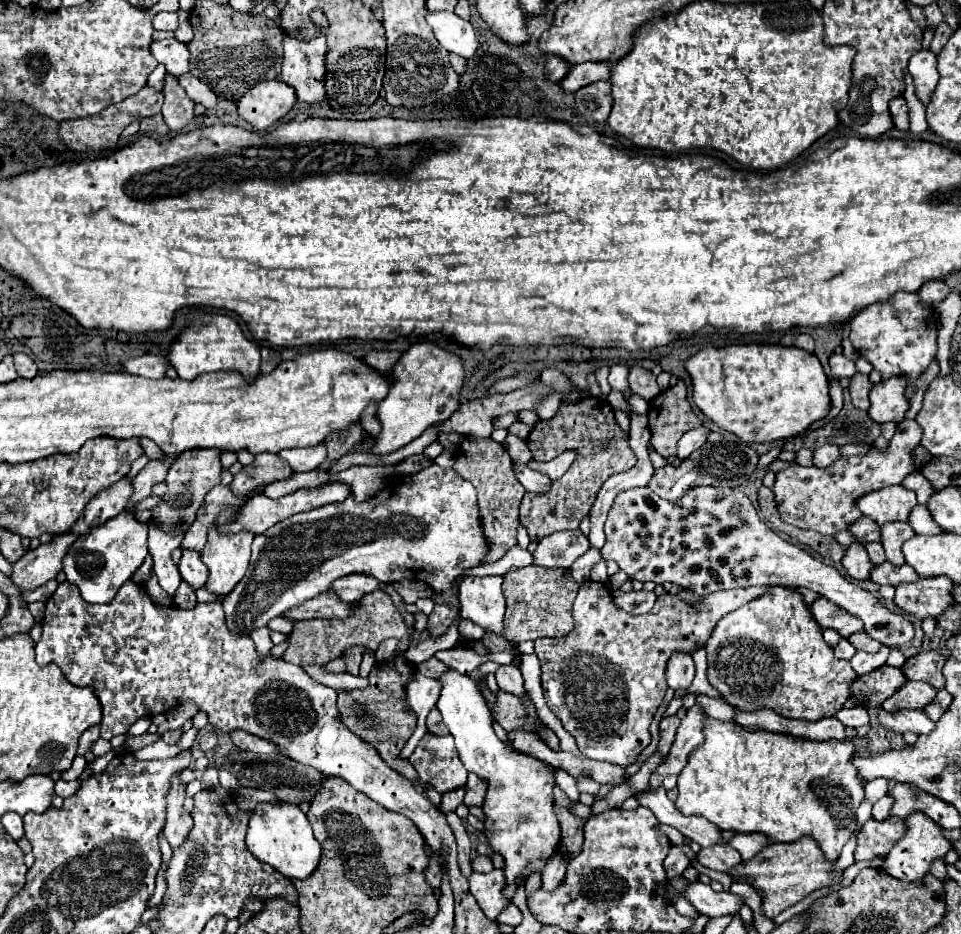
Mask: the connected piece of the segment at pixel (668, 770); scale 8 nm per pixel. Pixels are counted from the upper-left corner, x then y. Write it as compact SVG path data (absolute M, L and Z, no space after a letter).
M694 704L686 712L686 716L682 718L680 728L676 732L676 742L672 744L668 760L656 768L656 772L650 778L650 786L660 786L666 776L680 774L680 770L688 762L688 756L704 742L704 734L702 734L704 718L706 718L706 712L700 704Z

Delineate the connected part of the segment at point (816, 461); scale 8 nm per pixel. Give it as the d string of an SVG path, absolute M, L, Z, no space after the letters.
M826 444L826 446L820 446L820 448L814 450L812 464L818 466L818 468L826 468L826 466L830 466L832 462L836 462L836 458L840 458L838 446L834 446L834 444Z

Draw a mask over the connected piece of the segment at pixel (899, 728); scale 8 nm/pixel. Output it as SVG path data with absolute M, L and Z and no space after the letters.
M880 710L878 720L884 728L894 732L914 732L914 734L928 734L934 728L934 722L922 710L898 710L896 714L888 714Z

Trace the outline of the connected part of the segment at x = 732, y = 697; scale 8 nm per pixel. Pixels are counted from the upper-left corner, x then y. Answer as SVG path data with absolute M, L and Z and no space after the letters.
M772 586L762 598L748 602L730 614L726 614L712 632L706 646L708 654L708 680L724 696L724 700L744 712L756 712L770 708L784 718L820 720L834 716L850 698L850 686L858 678L848 660L836 660L832 648L824 642L820 626L810 616L802 596L792 588Z

